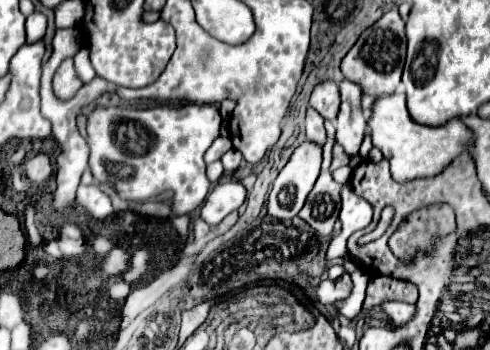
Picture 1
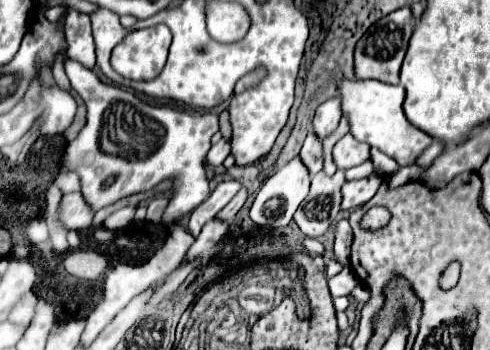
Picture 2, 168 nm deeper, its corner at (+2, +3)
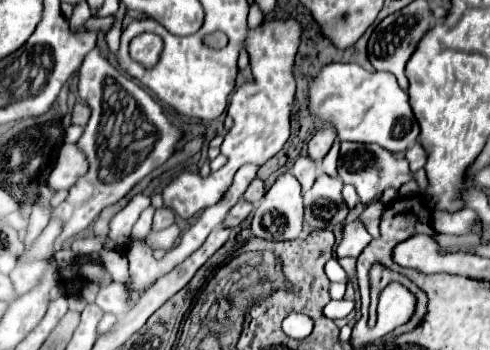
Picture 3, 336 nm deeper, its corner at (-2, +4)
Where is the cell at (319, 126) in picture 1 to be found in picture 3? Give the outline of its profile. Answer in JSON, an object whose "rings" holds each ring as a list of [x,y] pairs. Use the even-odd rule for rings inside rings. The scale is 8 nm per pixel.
{"rings":[[[302,154],[302,156],[294,162],[292,168],[294,168],[292,174],[294,174],[294,176],[300,176],[298,180],[302,182],[302,190],[306,191],[310,189],[316,180],[316,168],[318,168],[318,164],[312,161],[306,154]]]}

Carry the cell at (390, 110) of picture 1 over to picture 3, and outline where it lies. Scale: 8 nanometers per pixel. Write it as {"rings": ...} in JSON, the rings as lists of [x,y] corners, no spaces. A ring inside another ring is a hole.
{"rings":[[[328,64],[310,84],[310,112],[338,130],[338,140],[378,144],[392,154],[418,142],[420,128],[410,110],[408,94],[388,72],[366,72],[358,64]]]}

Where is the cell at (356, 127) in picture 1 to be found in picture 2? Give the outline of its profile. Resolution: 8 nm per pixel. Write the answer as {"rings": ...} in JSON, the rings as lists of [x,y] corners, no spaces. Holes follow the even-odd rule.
{"rings":[[[344,135],[334,145],[334,163],[336,169],[350,169],[356,165],[362,165],[364,161],[370,161],[370,147],[366,143],[356,141],[352,135]]]}

